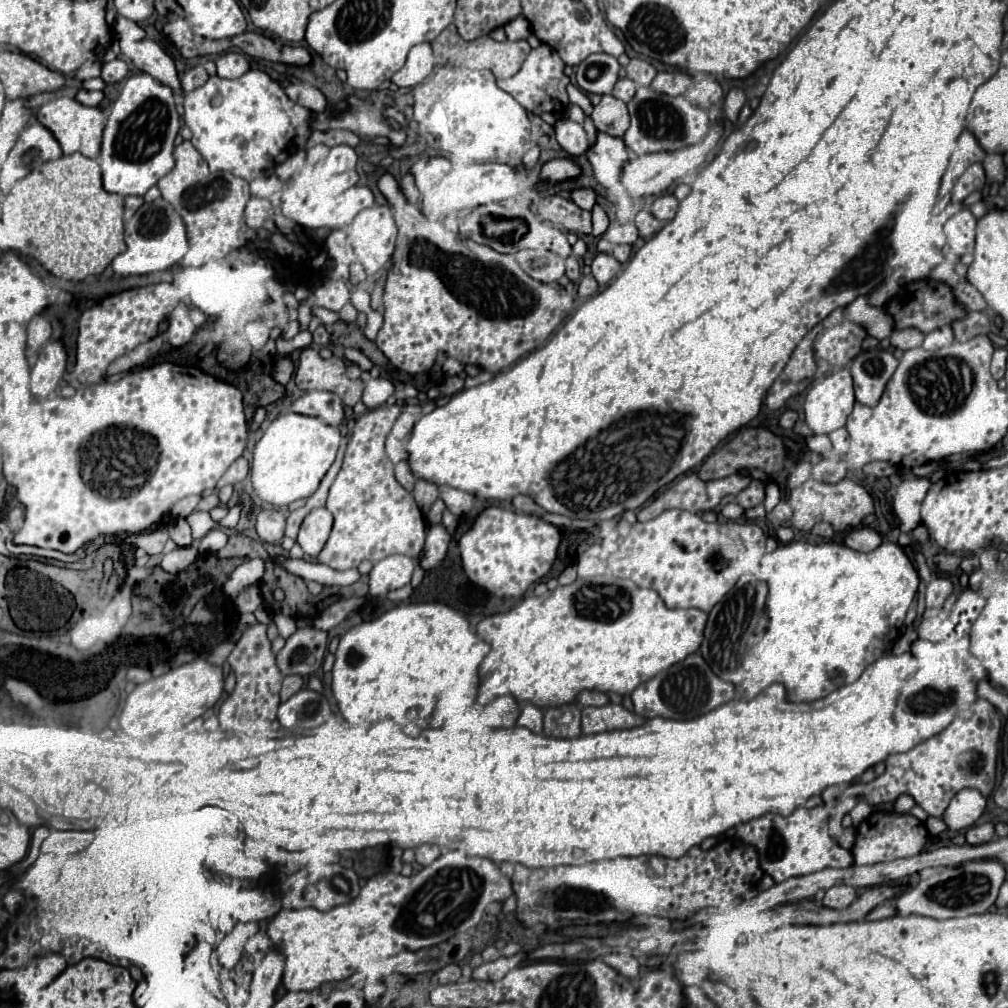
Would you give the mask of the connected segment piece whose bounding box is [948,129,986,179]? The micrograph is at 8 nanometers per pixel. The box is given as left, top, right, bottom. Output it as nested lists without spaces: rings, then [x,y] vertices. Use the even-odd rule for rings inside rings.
[[[964,129],[956,141],[956,149],[950,159],[950,169],[952,169],[952,173],[948,173],[950,179],[958,179],[964,173],[964,169],[968,169],[974,161],[982,161],[984,155],[986,151],[980,147],[976,135],[970,129]]]

